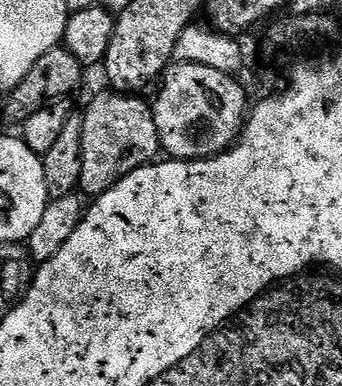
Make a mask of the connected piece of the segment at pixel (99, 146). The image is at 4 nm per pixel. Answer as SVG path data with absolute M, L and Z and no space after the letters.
M128 92L100 94L80 118L82 124L82 172L79 189L91 196L105 194L127 174L157 161L160 137L151 105Z

